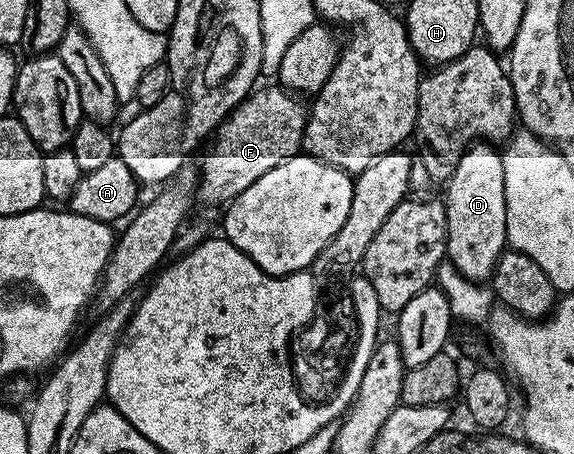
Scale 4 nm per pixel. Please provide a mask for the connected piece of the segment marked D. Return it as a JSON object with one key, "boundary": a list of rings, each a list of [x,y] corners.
{"boundary":[[[485,142],[475,143],[464,153],[464,157],[460,157],[460,165],[456,165],[445,187],[446,259],[456,265],[456,269],[460,269],[464,277],[479,281],[489,280],[493,276],[498,258],[508,247],[501,154]]]}

